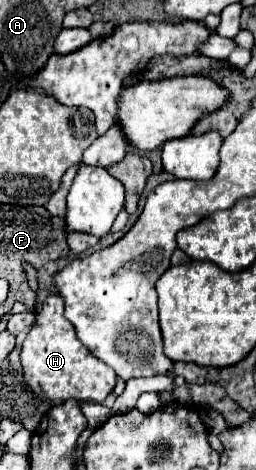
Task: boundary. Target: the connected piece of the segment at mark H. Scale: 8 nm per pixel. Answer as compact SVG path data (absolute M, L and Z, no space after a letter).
M48 296L44 300L36 324L22 344L22 370L30 390L50 406L58 406L68 398L80 402L104 402L116 384L116 374L108 364L90 354L90 350L78 340L74 326L62 316L60 296Z

